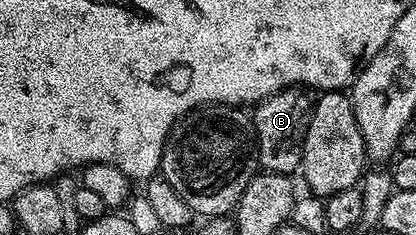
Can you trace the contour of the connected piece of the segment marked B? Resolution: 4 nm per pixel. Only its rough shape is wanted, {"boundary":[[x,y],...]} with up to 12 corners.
{"boundary":[[280,89],[250,116],[261,170],[299,170],[313,94]]}

